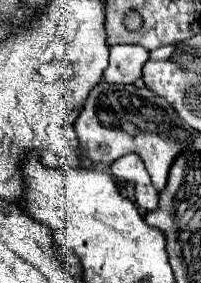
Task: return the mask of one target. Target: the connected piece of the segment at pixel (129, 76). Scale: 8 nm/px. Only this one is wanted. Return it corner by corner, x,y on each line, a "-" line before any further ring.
136,44
110,46
110,66
104,80
110,84
134,84
148,60
148,52

